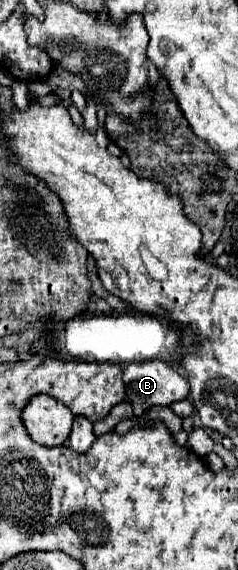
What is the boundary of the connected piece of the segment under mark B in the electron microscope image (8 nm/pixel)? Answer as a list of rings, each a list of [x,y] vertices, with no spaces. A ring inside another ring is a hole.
[[[161,360],[125,366],[123,382],[125,400],[133,406],[135,416],[147,414],[153,406],[169,408],[173,402],[189,396],[185,378]]]

